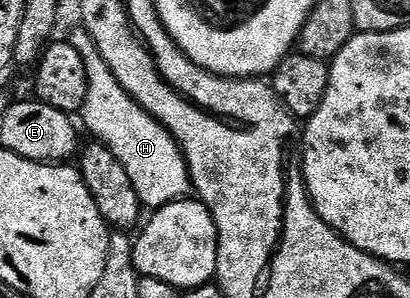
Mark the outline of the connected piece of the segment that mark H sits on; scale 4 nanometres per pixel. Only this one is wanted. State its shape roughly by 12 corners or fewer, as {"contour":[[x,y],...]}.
{"contour":[[87,30],[88,73],[91,137],[126,168],[141,207],[187,199],[172,133],[118,84]]}

